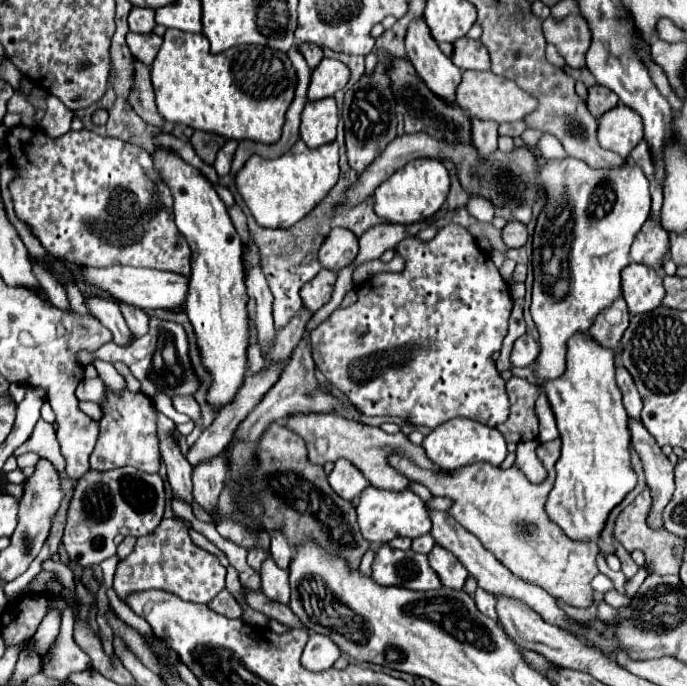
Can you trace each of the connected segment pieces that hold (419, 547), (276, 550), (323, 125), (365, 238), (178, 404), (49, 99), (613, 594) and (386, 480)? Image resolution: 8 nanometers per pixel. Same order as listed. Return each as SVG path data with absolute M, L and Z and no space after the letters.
M423 534L423 536L419 536L419 538L413 540L411 550L413 550L413 552L419 552L419 554L429 554L433 546L435 546L435 540L433 540L429 534Z
M269 532L269 536L271 536L269 552L271 552L275 564L279 568L287 570L289 564L291 564L291 558L293 558L293 550L289 548L289 544L287 544L287 540L285 540L285 536L281 532Z
M323 98L307 102L301 114L301 140L309 148L319 148L323 144L335 142L339 112L335 98Z
M377 224L359 236L359 254L353 266L379 258L385 250L395 248L405 238L405 228L399 224Z
M177 396L173 400L173 406L175 406L177 412L187 414L195 422L201 418L201 406L199 406L199 402L193 396Z
M45 96L45 102L47 102L47 110L45 110L45 116L43 116L39 128L51 138L59 138L59 136L67 134L71 128L73 112L69 108L65 108L55 96Z
M612 589L605 593L604 601L614 608L621 608L627 606L631 602L631 598L620 594L617 590Z
M293 414L287 418L287 428L291 428L295 434L299 434L305 444L307 444L307 452L309 460L313 464L323 466L325 462L333 462L337 458L347 458L349 462L353 462L363 476L375 486L375 488L383 488L383 490L407 490L411 486L411 480L405 474L399 474L391 464L389 464L389 456L391 454L399 454L409 458L413 464L417 464L419 468L429 468L433 472L441 472L427 456L425 450L421 446L415 446L409 442L409 438L403 432L397 434L387 434L377 426L365 426L353 420L345 420L339 414Z

